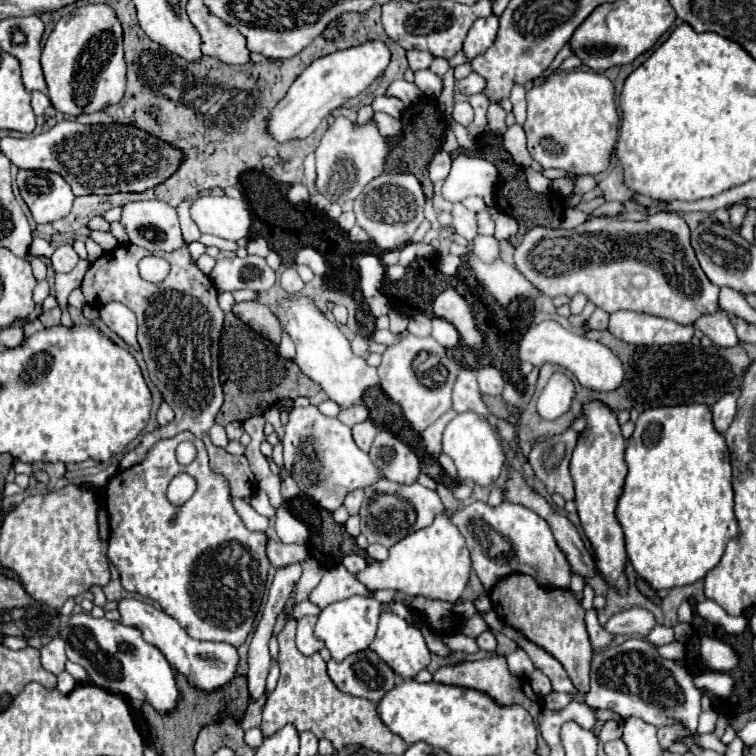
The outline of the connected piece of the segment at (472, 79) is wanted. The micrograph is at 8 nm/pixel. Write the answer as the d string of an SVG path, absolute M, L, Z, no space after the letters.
M471 72L467 78L463 78L459 82L459 92L461 94L481 94L483 88L485 88L485 80L475 72Z

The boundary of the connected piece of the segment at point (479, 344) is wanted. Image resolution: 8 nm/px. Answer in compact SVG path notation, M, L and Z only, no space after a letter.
M447 288L435 298L433 312L435 316L449 320L459 330L461 342L467 348L481 350L485 346L483 332L477 328L477 320L471 304L463 296L459 296L455 288Z

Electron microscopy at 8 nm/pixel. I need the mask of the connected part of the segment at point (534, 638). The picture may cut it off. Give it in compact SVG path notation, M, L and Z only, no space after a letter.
M513 572L503 576L489 592L493 610L499 620L517 632L521 632L529 642L541 646L551 656L555 656L569 678L579 690L589 688L589 664L593 656L593 648L589 642L589 634L585 628L585 608L577 600L577 594L569 588L543 588L533 576Z

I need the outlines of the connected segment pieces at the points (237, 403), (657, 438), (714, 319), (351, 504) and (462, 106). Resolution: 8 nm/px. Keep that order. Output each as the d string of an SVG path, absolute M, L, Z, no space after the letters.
M233 312L225 314L219 364L221 364L225 404L217 414L215 422L221 426L227 426L229 422L235 420L243 422L251 416L257 416L265 412L269 406L273 406L279 398L297 398L297 396L311 398L321 390L319 384L313 382L309 376L305 376L293 360L283 358L271 340L263 338L259 332L243 324Z
M683 404L641 412L635 422L635 432L627 442L625 462L629 474L617 504L617 520L625 532L629 562L655 590L687 586L701 580L719 564L727 542L739 536L739 524L733 514L731 452L725 436L713 426L711 408L707 404Z
M717 308L717 312L713 314L705 314L699 316L693 324L697 330L701 330L705 336L709 336L717 346L735 346L737 344L737 336L735 336L735 328L731 328L729 322L729 314L723 308Z
M359 488L359 490L353 490L353 492L349 492L343 504L345 504L345 508L347 508L347 512L349 512L349 514L357 514L357 512L359 512L359 506L361 506L361 502L363 502L363 490Z
M455 102L451 116L453 116L455 122L467 126L467 124L473 122L473 108L471 108L469 102Z

